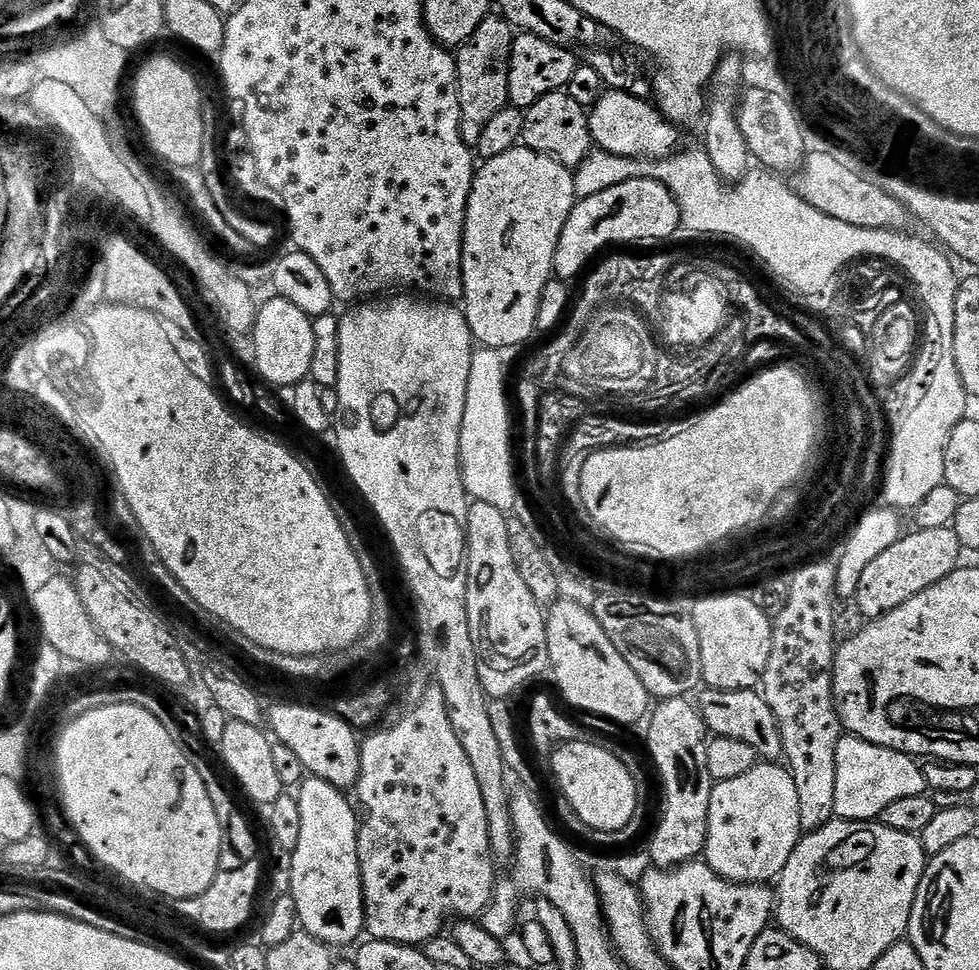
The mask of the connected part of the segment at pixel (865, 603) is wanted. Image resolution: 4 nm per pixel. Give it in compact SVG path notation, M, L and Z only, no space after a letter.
M949 526L938 530L916 528L912 533L901 535L888 550L882 551L878 558L871 562L859 579L854 603L858 611L868 620L877 620L882 614L910 602L914 594L922 594L930 586L942 582L951 572L961 567L962 549L958 534Z

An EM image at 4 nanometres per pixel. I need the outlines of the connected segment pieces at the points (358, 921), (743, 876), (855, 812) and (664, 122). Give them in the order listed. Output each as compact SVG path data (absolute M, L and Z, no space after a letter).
M305 777L296 792L301 811L301 837L298 846L290 853L290 888L288 894L294 898L297 921L301 929L318 938L328 947L338 948L352 943L364 932L364 891L361 868L358 862L357 838L359 817L341 789L331 786L324 779Z
M758 762L739 778L713 783L702 856L722 878L739 884L775 881L786 862L790 862L801 835L798 789L787 767L776 762Z
M851 734L841 735L838 750L834 754L834 810L842 820L875 821L890 806L890 802L898 802L898 798L914 798L925 795L928 783L924 777L924 769L913 757L890 750L886 746L874 746L874 742L866 742Z
M608 90L597 98L587 113L592 142L599 151L631 160L647 158L655 162L673 155L681 147L680 132L676 129L679 127L645 97Z

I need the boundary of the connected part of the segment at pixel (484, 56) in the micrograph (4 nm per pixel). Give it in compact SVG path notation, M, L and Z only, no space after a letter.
M490 14L455 53L460 129L462 138L469 146L475 146L478 138L482 138L482 130L486 130L487 124L494 118L494 114L498 114L498 110L509 107L508 75L513 39L512 25L501 15Z

